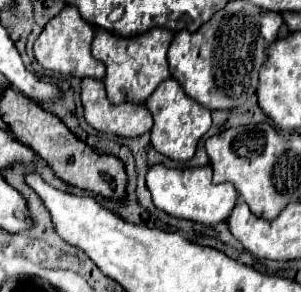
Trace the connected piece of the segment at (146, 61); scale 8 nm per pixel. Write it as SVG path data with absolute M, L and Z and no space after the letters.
M98 29L94 35L94 43L92 43L92 55L96 59L100 59L102 63L106 63L106 77L104 77L104 85L108 91L108 97L114 103L122 103L122 93L126 97L128 103L144 103L152 91L166 79L170 79L170 69L168 69L168 47L172 43L172 33L168 29L152 29L144 35L138 37L120 37L120 35L112 35L104 29Z

